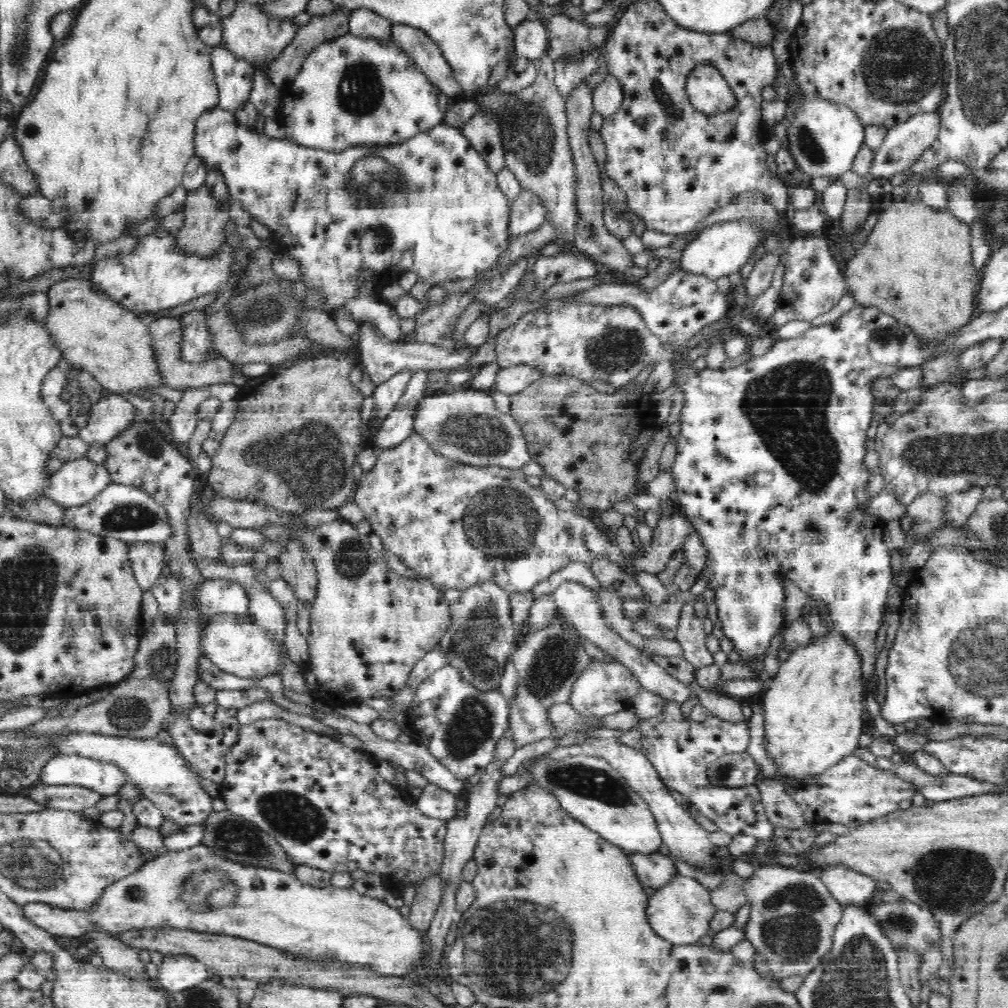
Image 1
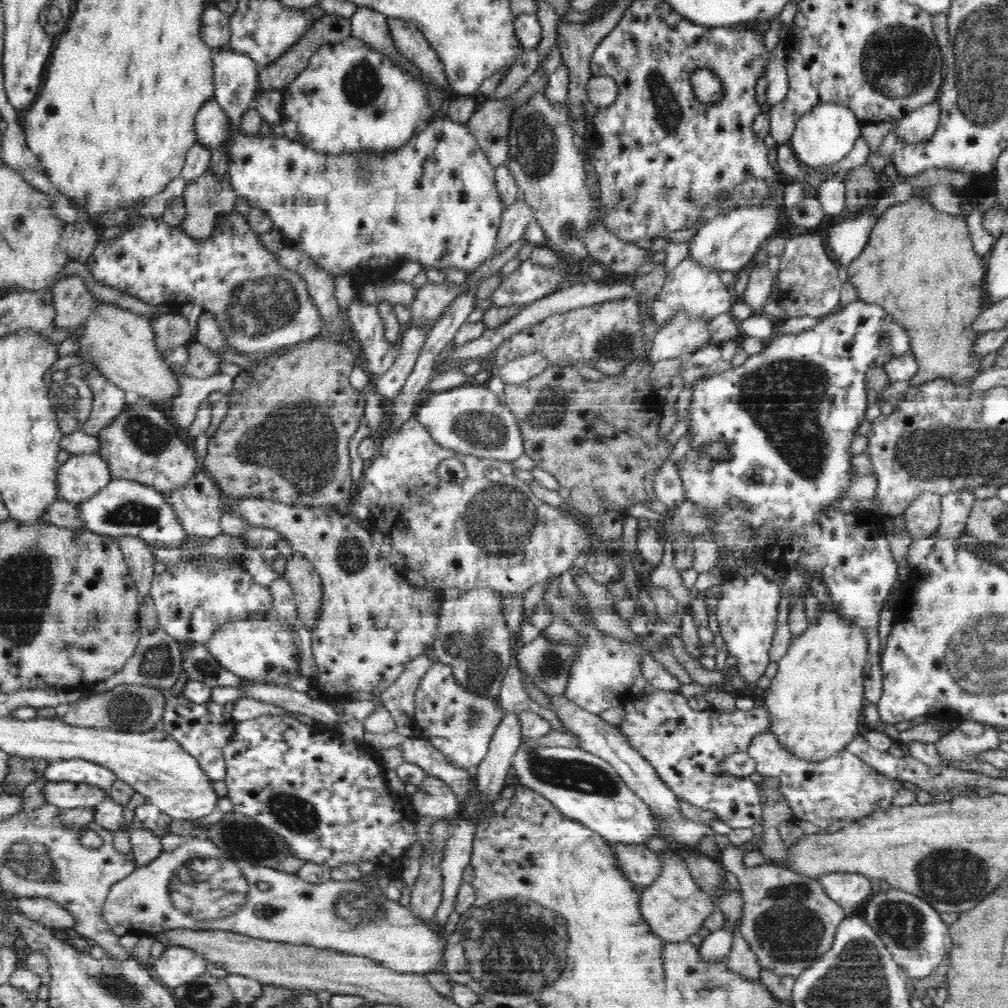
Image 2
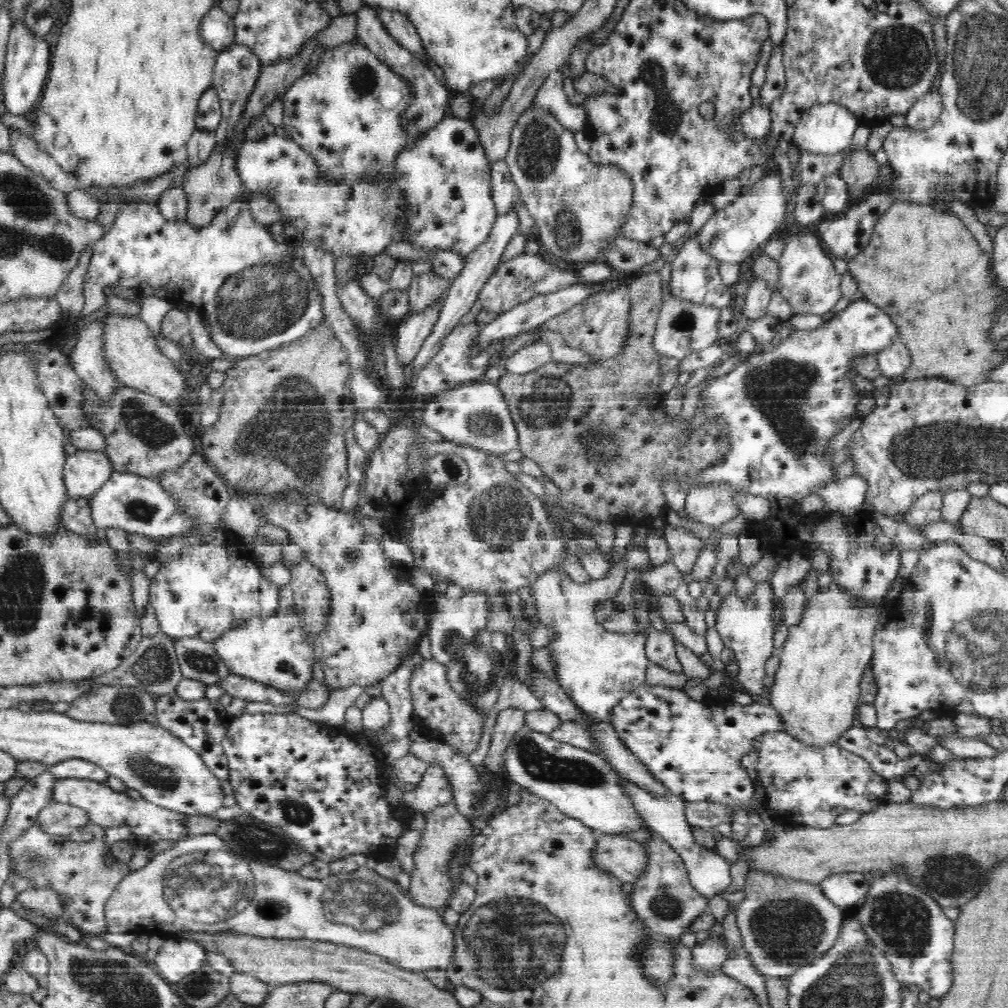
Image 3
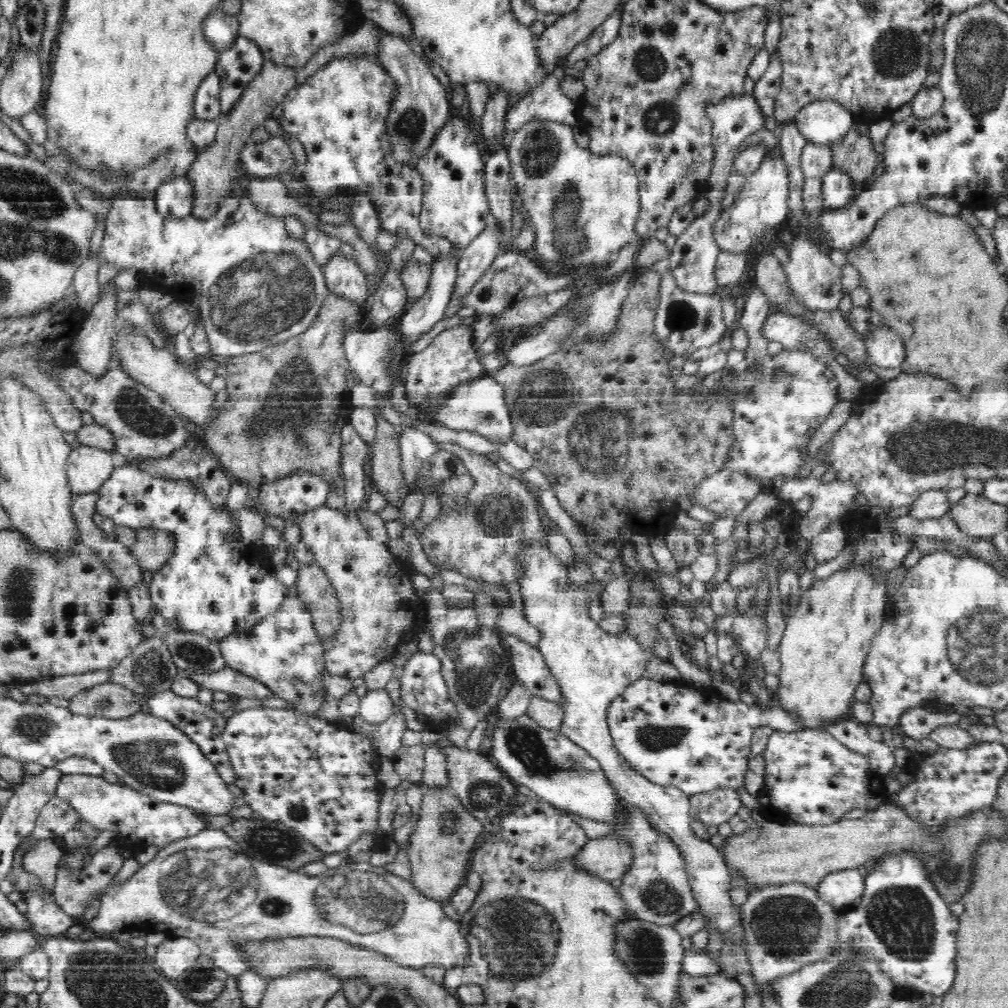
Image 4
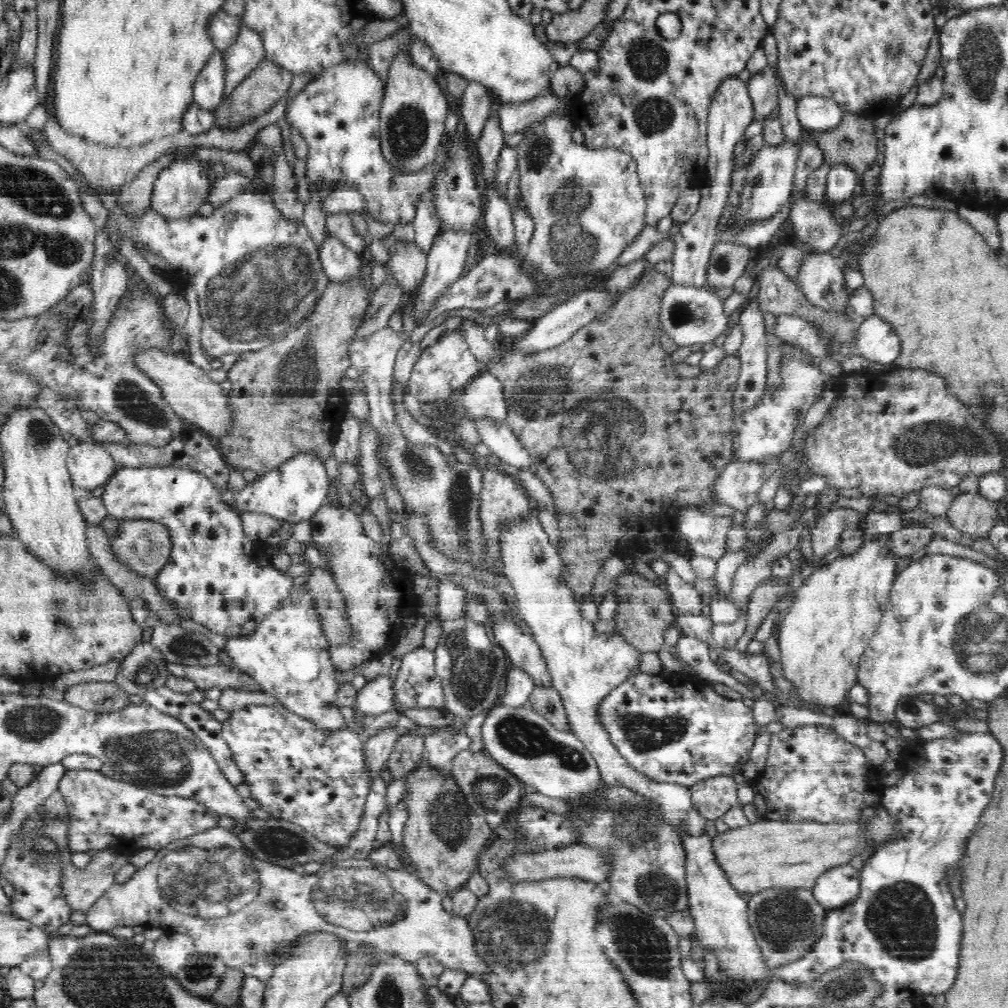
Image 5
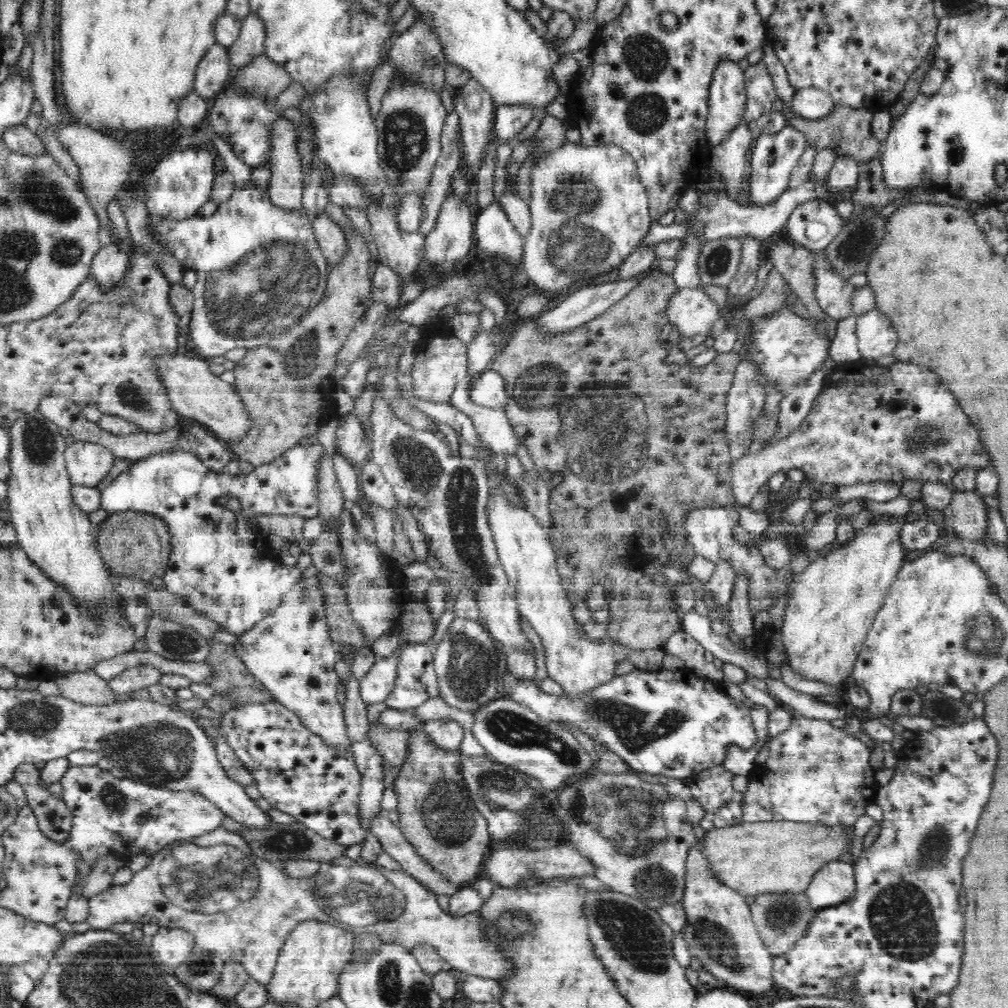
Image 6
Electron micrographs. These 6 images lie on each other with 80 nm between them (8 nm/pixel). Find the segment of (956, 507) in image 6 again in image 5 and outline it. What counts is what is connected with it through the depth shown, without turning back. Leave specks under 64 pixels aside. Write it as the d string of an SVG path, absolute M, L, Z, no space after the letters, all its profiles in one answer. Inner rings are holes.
M979 492L958 493L952 501L950 508L947 510L946 518L954 528L967 534L972 539L982 539L1002 520L996 512L998 503L988 500Z

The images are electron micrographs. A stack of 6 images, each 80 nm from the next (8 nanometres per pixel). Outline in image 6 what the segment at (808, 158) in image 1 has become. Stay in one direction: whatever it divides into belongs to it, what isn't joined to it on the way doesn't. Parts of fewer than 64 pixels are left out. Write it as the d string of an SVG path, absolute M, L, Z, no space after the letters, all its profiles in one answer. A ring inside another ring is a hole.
M814 87L795 89L791 103L793 112L804 120L824 120L825 116L832 115L835 105L827 92Z

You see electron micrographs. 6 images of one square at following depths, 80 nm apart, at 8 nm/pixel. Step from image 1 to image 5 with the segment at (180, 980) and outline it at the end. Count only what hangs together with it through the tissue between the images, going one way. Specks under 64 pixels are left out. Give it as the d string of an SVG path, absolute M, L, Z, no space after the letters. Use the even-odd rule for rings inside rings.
M166 933L154 942L154 951L150 958L165 974L174 974L196 955L196 946L190 936Z

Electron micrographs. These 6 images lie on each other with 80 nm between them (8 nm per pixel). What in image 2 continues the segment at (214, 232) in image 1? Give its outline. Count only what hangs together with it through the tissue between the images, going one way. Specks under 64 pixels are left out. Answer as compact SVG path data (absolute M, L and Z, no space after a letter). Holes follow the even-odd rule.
M208 169L195 181L188 181L186 183L182 197L187 213L181 226L184 227L184 231L186 231L192 239L203 241L212 234L212 231L216 228L216 221L220 216L232 212L234 204L236 204L236 198L238 198L238 193L234 192L234 189L230 186L228 173L225 173L221 177L216 177L216 175Z

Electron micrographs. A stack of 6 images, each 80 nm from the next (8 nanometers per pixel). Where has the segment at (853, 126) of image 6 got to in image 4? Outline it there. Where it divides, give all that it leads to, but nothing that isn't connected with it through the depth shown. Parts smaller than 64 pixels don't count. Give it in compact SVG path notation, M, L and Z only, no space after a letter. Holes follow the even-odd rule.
M856 121L848 135L829 148L832 153L833 168L848 173L854 184L872 178L878 157L870 135L860 135L858 132L859 122Z

